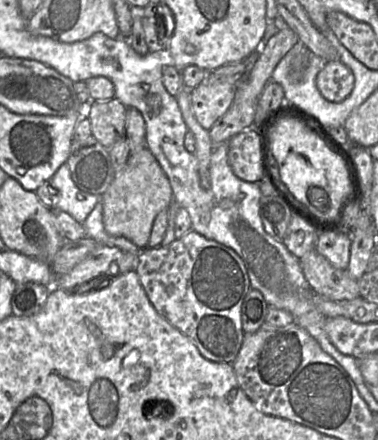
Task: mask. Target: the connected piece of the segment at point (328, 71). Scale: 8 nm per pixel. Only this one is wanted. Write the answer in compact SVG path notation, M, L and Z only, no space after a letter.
M330 61L317 74L316 86L326 100L340 103L351 94L354 75L341 61Z

